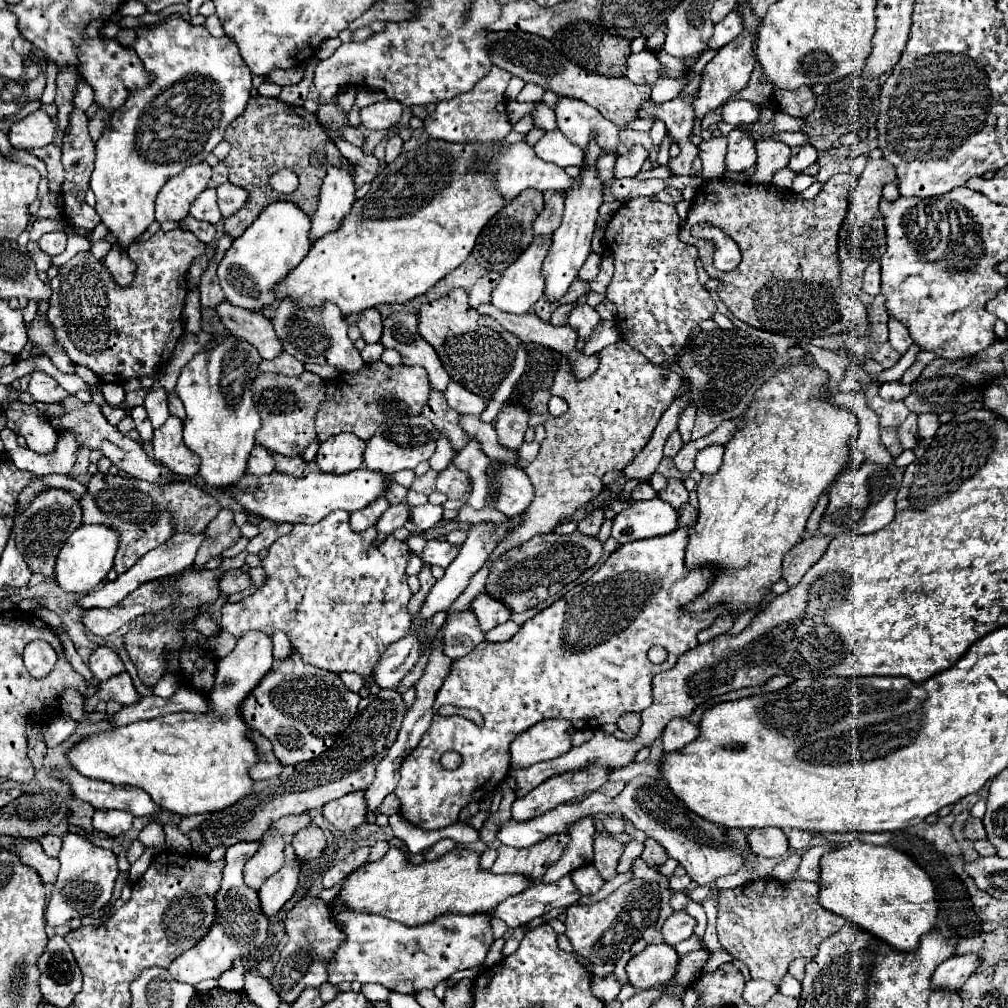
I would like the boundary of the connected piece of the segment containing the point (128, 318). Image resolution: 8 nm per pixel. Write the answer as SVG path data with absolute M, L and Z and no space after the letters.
M175 228L171 232L159 230L147 242L130 245L127 252L129 257L137 262L137 274L129 286L115 284L105 264L97 260L91 252L75 254L67 264L59 268L57 276L51 280L53 294L47 320L53 328L57 344L65 348L73 364L91 368L103 382L111 384L125 384L131 378L155 376L159 368L171 358L177 338L183 332L181 312L187 296L185 274L197 256L207 254L207 244L203 244L193 232Z

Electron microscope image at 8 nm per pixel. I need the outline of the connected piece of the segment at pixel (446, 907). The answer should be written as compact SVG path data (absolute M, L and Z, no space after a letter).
M391 848L381 860L363 864L345 880L337 904L345 904L357 912L375 912L409 926L419 926L445 912L491 912L501 900L507 900L529 886L531 880L527 876L497 876L483 870L479 866L479 854L469 848L455 848L435 862L421 864L411 864L403 850Z

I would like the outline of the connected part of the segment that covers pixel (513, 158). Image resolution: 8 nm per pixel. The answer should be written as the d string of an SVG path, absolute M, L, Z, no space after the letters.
M515 142L515 144L503 144L503 152L499 156L495 156L489 166L487 166L489 174L495 176L497 180L497 190L507 198L507 200L513 200L519 192L523 192L525 188L535 188L535 190L541 190L541 192L547 192L547 190L569 190L569 186L573 186L573 178L565 174L563 168L555 166L555 164L549 164L545 160L541 160L533 148L527 144L527 142Z

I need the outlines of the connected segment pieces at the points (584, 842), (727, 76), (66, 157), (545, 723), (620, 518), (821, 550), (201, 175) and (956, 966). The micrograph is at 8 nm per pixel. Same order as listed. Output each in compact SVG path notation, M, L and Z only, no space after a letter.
M591 816L581 818L577 824L573 824L567 832L569 844L565 846L561 858L553 866L547 868L541 882L545 882L545 884L557 882L557 880L561 880L563 874L569 874L575 868L593 862L593 842L591 842L593 834L595 834L595 824L593 824Z
M741 4L737 7L737 10L741 13L743 19L743 32L729 44L725 44L717 54L715 58L705 66L703 70L703 82L699 86L699 98L695 102L695 118L701 120L709 110L721 106L727 98L731 98L733 94L741 92L755 68L755 54L753 54L753 42L755 42L755 30L760 24L759 19L753 13L749 4Z
M73 108L71 116L69 116L69 126L65 130L63 136L63 168L65 168L65 182L61 188L61 198L63 198L63 216L85 230L91 230L99 224L99 216L95 212L95 208L91 208L85 202L85 194L89 190L89 178L93 172L93 162L95 162L95 142L89 136L87 130L87 114L79 108Z
M541 720L513 740L511 764L527 768L543 760L559 758L571 748L573 734L575 728L567 720Z
M661 498L639 500L613 518L611 536L619 544L663 536L677 528L677 516L677 510Z
M817 534L813 538L805 538L801 540L797 546L793 546L793 550L789 550L783 558L783 580L789 584L789 588L793 588L803 576L805 572L825 554L827 546L829 546L831 538Z
M207 162L193 164L173 176L157 194L157 208L155 208L155 220L173 220L179 222L189 214L191 202L199 196L201 190L207 188L207 182L211 180L211 166Z
M965 954L965 956L955 956L939 964L939 968L933 974L933 984L959 990L965 980L979 968L981 956L979 954Z

